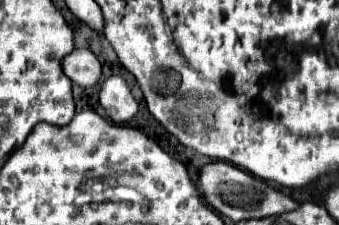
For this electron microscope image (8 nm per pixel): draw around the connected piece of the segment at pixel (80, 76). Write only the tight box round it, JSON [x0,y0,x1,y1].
[62,49,102,89]

